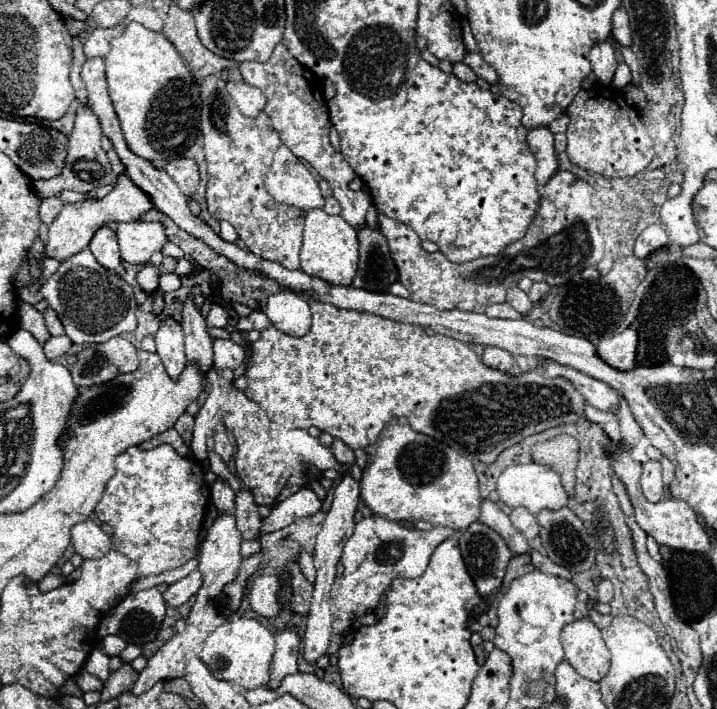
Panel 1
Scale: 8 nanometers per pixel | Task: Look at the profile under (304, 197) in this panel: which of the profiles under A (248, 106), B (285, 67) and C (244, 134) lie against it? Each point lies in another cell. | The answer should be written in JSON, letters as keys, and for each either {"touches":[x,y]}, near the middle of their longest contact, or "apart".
{"A":"apart","B":{"touches":[295,154]},"C":{"touches":[275,199]}}

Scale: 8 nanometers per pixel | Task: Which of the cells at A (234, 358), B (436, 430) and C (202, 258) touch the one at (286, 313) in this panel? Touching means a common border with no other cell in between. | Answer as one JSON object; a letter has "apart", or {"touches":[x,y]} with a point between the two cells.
{"A":"apart","B":{"touches":[294,335]},"C":{"touches":[270,295]}}

